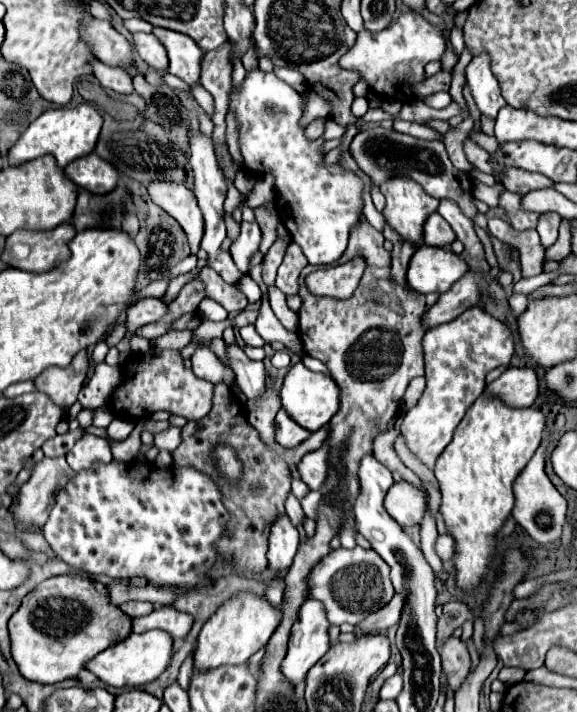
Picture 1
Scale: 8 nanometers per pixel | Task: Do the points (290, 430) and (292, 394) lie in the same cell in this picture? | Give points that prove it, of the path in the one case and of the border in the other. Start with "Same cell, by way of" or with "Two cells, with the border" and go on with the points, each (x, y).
Two cells, with the border (283, 408), (300, 427), (311, 432)

